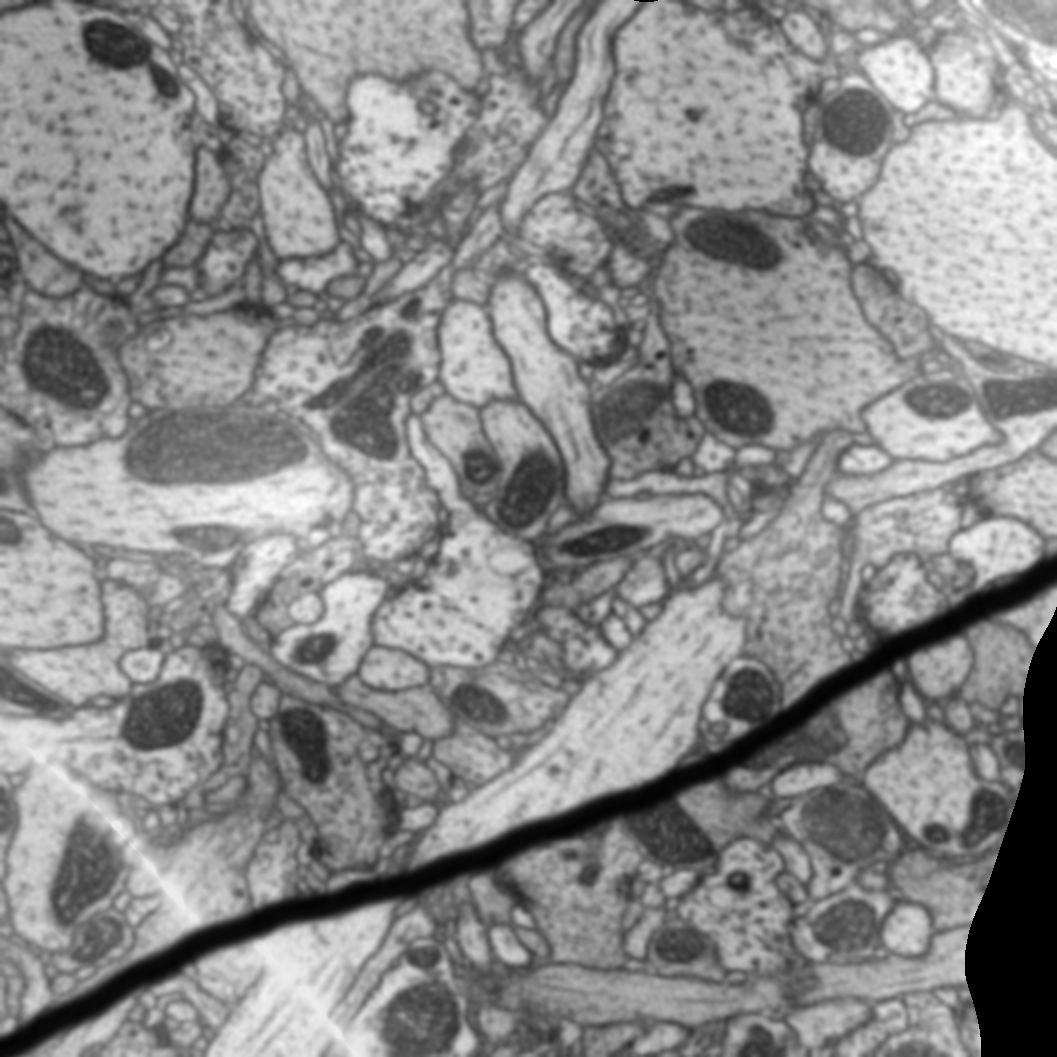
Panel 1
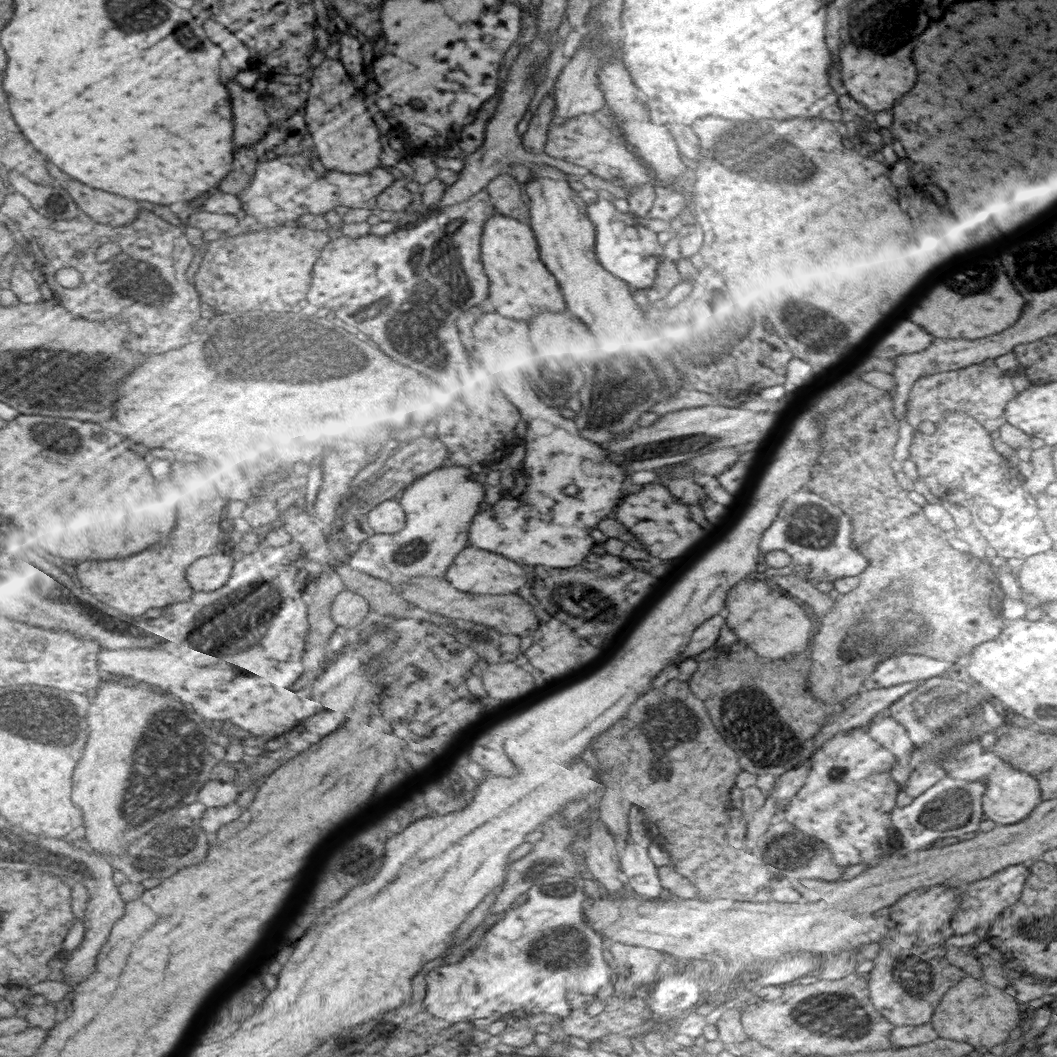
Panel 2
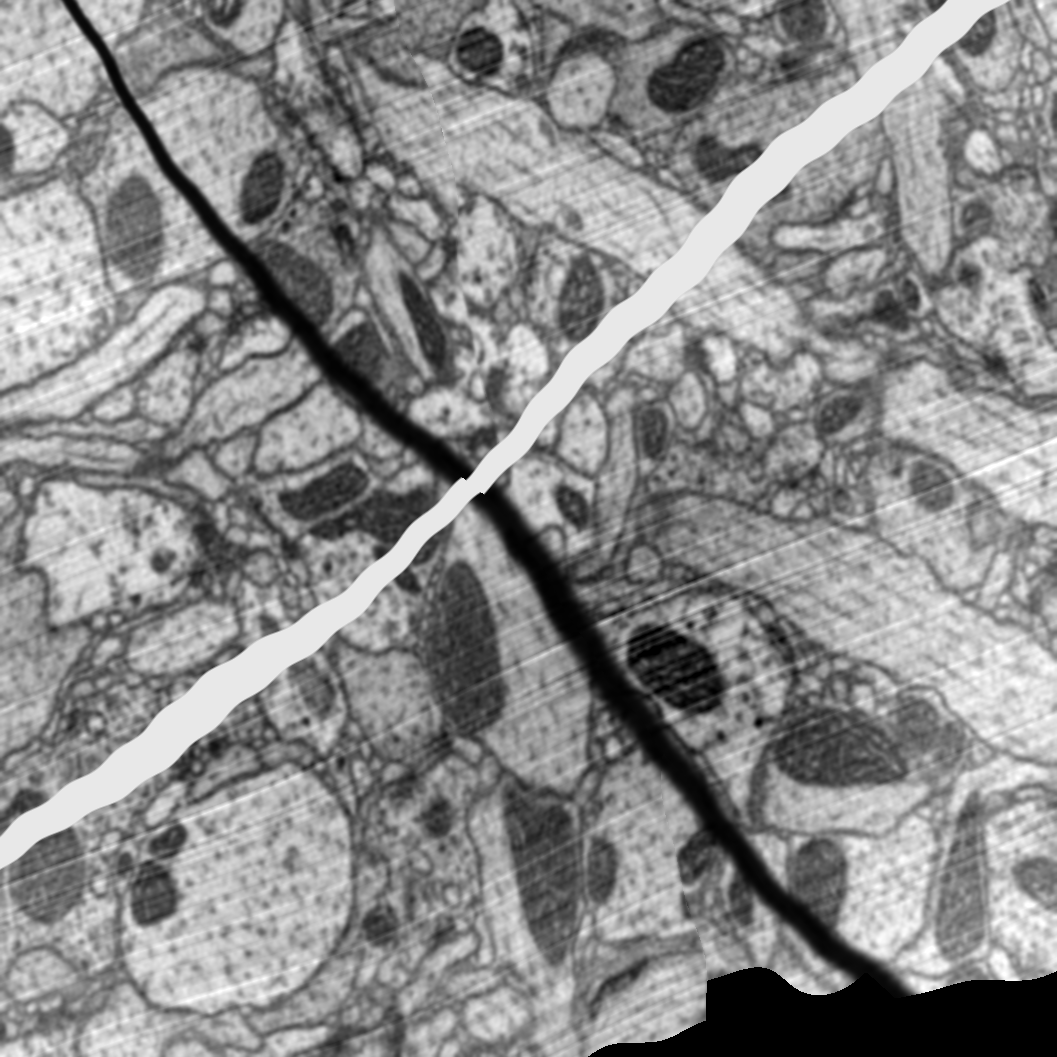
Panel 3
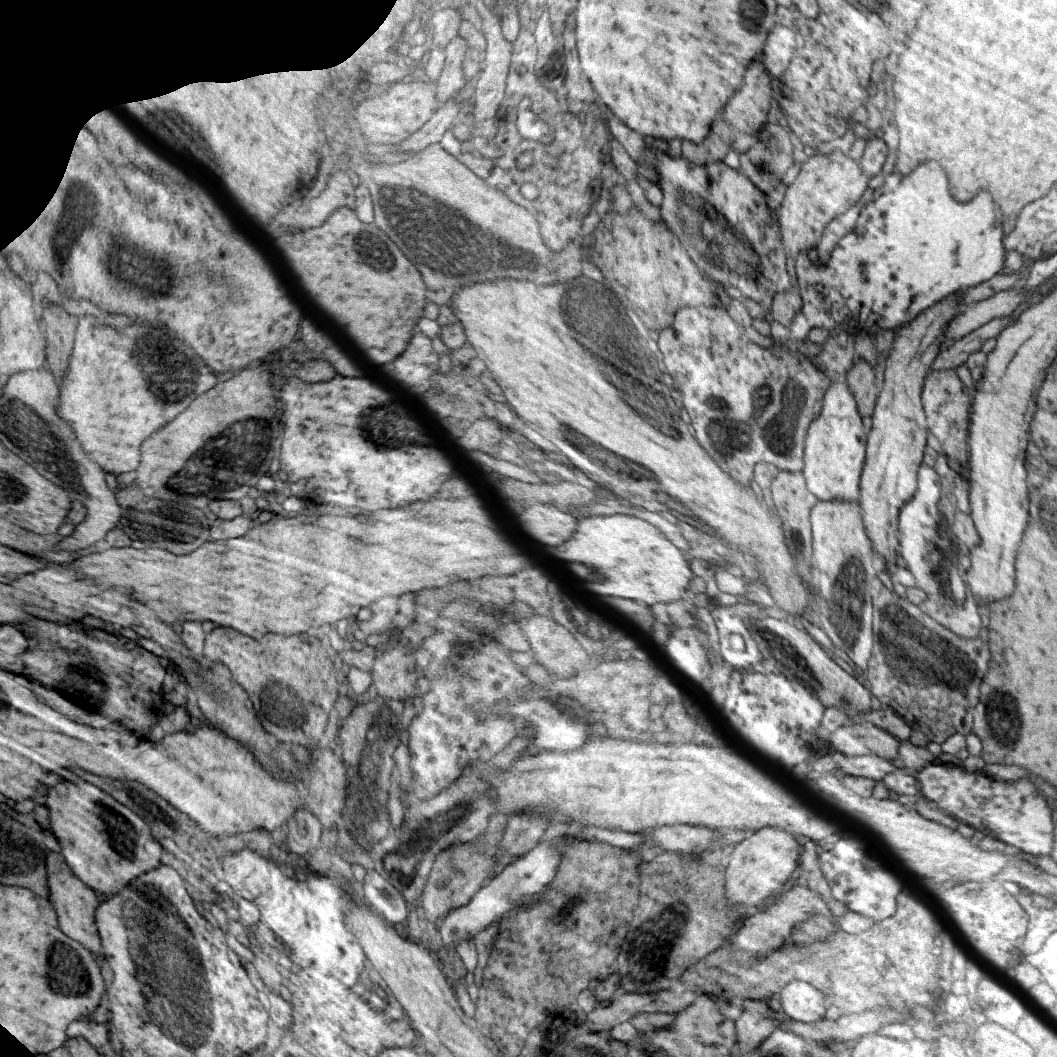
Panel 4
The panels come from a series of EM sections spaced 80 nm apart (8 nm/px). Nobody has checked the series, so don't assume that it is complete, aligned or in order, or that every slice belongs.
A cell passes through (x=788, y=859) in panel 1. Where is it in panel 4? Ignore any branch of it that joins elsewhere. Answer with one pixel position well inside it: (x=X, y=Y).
(x=757, y=1021)

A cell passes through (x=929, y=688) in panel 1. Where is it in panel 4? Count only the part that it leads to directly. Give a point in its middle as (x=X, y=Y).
(x=998, y=1049)

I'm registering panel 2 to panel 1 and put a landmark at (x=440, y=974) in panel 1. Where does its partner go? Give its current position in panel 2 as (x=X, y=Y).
(x=576, y=910)

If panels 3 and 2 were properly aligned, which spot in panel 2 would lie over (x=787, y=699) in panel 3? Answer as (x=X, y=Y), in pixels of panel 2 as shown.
(x=224, y=725)

